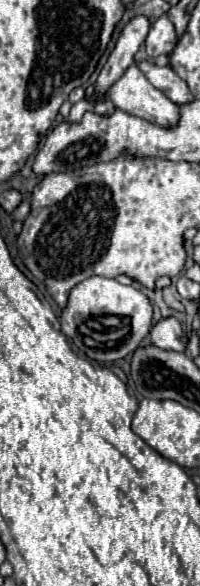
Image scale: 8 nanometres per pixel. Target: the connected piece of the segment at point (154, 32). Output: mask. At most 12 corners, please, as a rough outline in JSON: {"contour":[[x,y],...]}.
{"contour":[[160,16],[146,36],[150,58],[170,54],[176,30],[168,16]]}

